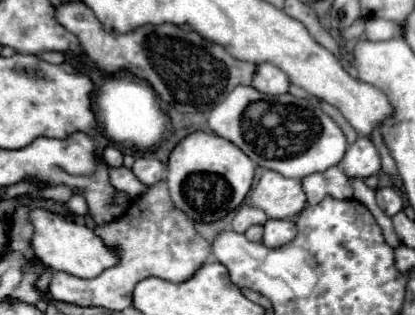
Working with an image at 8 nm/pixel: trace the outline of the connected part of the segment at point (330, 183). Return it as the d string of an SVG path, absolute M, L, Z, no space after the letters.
M331 167L323 173L313 173L303 179L303 191L307 193L307 203L317 205L327 195L335 199L353 199L353 187L349 177L339 167Z

